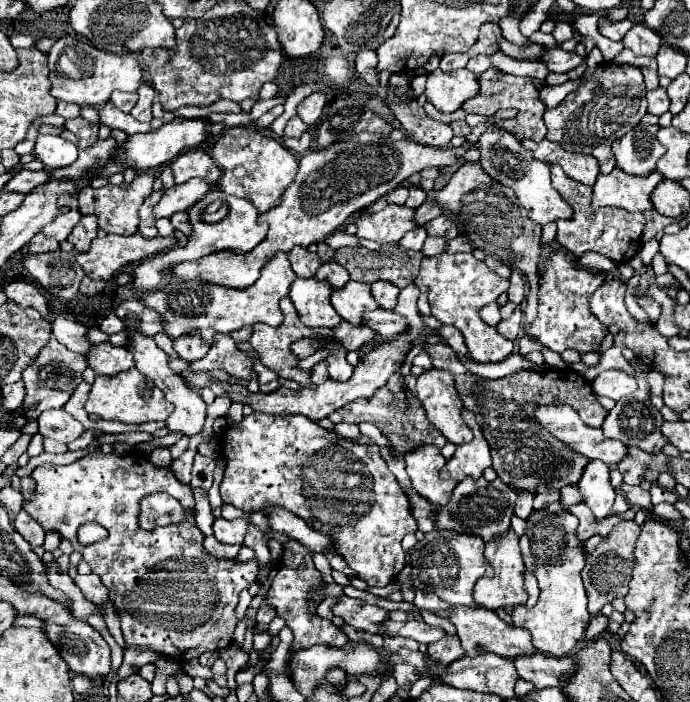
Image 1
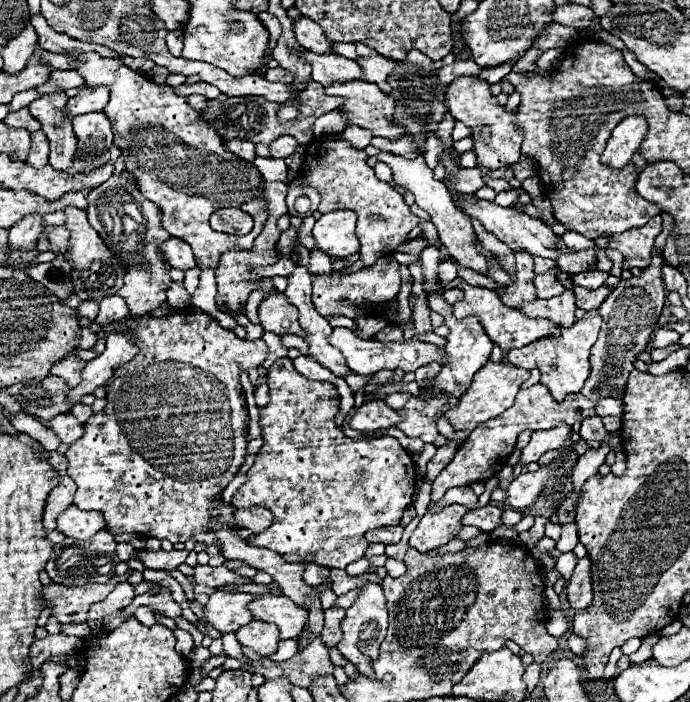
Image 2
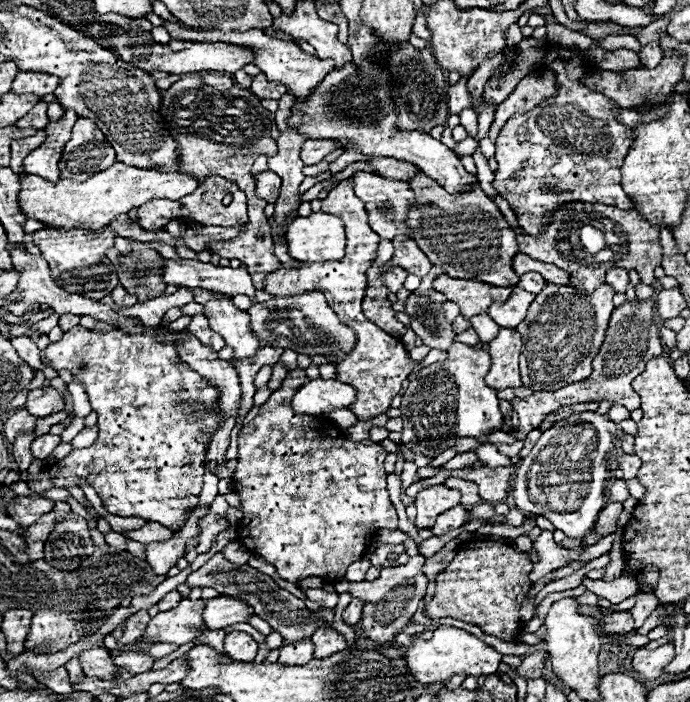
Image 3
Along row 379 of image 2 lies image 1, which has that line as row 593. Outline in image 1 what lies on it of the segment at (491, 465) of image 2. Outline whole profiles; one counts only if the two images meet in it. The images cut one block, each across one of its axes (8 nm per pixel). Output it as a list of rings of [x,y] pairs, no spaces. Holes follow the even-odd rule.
[[[630,520],[630,522],[616,524],[608,536],[594,536],[584,542],[588,558],[586,558],[586,566],[582,570],[582,580],[584,580],[584,588],[588,592],[588,610],[592,616],[600,614],[604,604],[628,594],[630,574],[634,570],[634,546],[636,546],[640,532],[642,532],[642,528],[634,520]]]

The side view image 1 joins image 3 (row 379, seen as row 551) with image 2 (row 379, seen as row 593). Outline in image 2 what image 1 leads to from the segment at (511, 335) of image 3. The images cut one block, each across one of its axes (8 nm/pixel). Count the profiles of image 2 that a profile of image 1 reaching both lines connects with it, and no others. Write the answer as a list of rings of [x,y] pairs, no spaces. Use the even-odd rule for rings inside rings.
[[[488,360],[478,370],[478,374],[474,376],[474,382],[472,382],[468,394],[458,402],[458,406],[454,406],[446,412],[448,422],[456,428],[456,432],[448,440],[452,440],[452,438],[466,440],[470,436],[470,432],[474,430],[474,426],[478,426],[480,422],[486,422],[488,418],[496,418],[496,414],[502,414],[502,410],[510,408],[512,402],[514,402],[514,394],[520,390],[522,382],[528,380],[528,376],[530,376],[528,370],[516,368],[510,362],[492,362],[492,360]]]

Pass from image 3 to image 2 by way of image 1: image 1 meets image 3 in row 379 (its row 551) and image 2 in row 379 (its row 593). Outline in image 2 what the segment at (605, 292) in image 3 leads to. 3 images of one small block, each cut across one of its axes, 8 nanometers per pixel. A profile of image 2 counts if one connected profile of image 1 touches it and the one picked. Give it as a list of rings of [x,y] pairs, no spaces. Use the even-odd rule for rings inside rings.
[[[588,310],[580,320],[576,320],[570,328],[560,326],[558,336],[540,338],[524,348],[508,350],[508,360],[518,368],[538,368],[542,372],[540,384],[544,384],[556,400],[562,400],[566,394],[576,394],[582,390],[588,374],[590,374],[590,348],[598,338],[598,330],[602,326],[602,316],[598,310]]]

